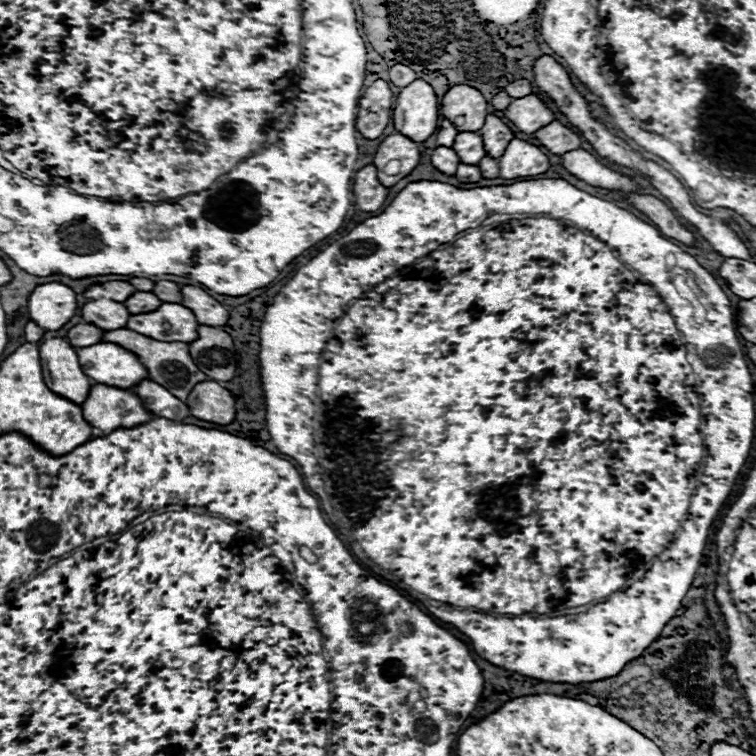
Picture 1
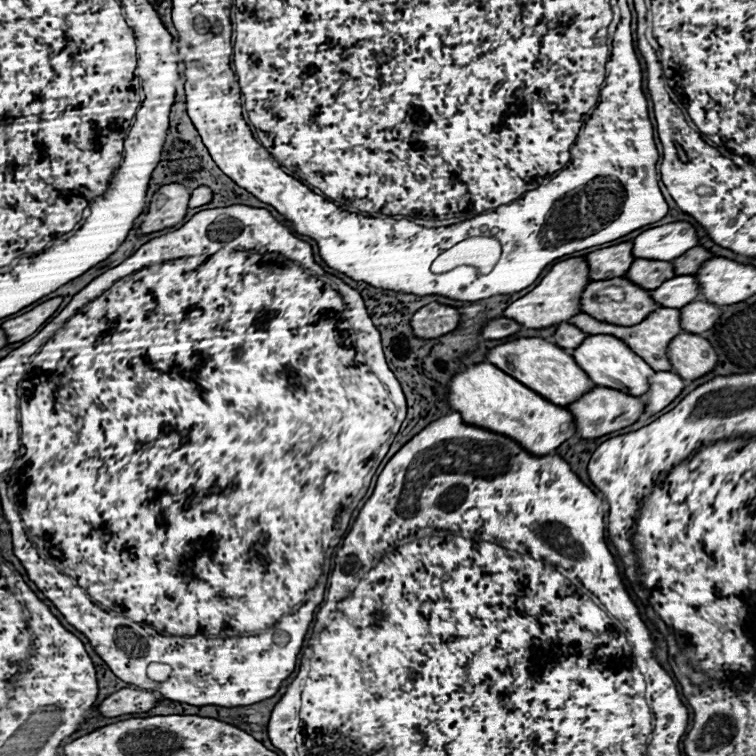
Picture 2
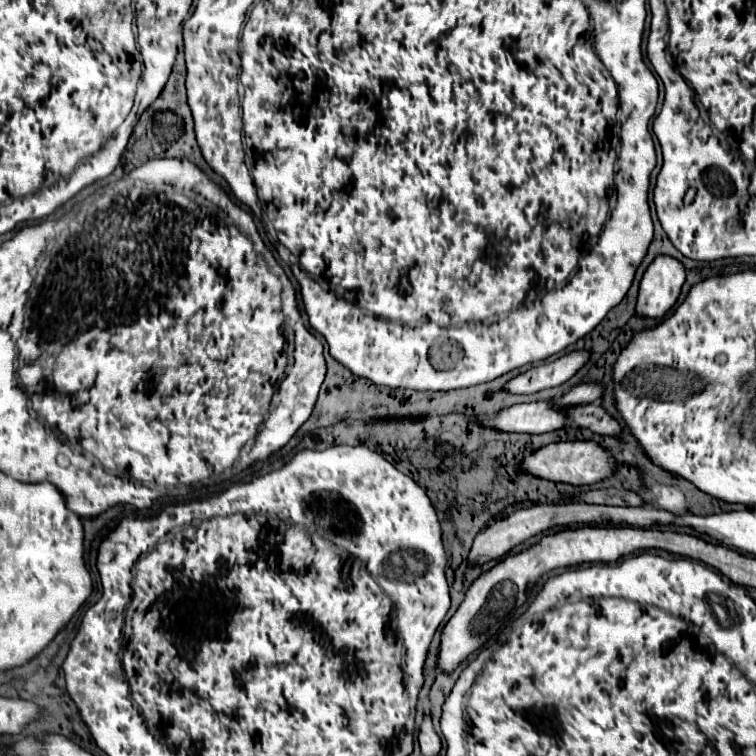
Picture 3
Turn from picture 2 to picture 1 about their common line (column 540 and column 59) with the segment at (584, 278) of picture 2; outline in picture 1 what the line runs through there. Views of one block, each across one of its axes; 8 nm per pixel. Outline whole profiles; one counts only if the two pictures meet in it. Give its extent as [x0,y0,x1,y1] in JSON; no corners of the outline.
[28,280,78,330]

